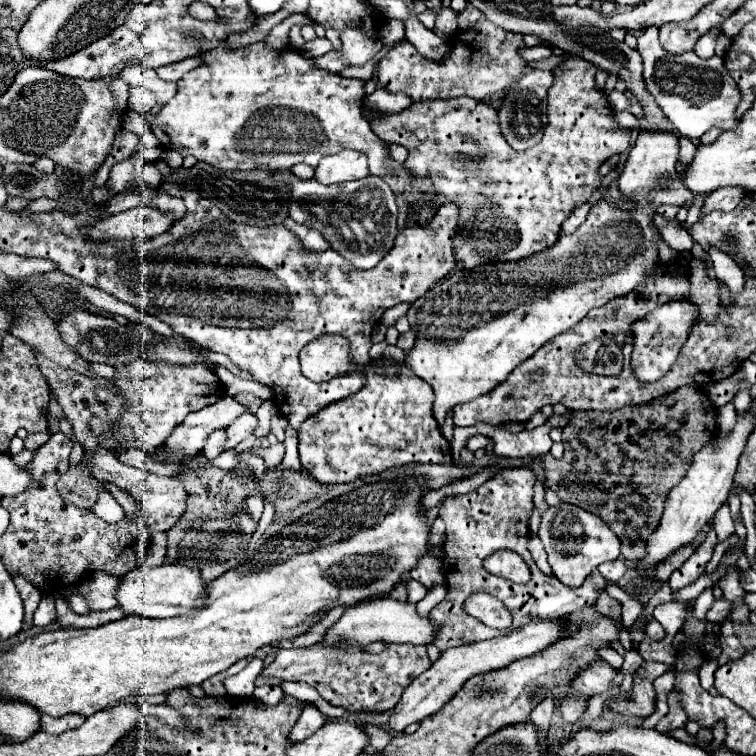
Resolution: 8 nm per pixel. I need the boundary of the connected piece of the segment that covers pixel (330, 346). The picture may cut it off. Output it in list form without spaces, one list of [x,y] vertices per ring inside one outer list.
[[[322,336],[310,342],[300,352],[300,364],[304,376],[314,382],[330,380],[336,374],[353,369],[353,360],[348,354],[348,342],[342,336]]]

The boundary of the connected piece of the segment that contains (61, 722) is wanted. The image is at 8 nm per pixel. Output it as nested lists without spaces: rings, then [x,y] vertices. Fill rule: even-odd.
[[[40,712],[42,718],[42,730],[50,734],[62,734],[66,730],[74,730],[84,724],[84,718],[52,718],[44,712]]]

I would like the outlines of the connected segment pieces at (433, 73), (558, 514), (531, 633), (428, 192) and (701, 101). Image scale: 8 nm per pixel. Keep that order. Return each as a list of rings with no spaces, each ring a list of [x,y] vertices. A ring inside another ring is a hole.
[[[480,18],[476,28],[456,30],[452,46],[444,60],[428,60],[412,48],[404,38],[400,40],[376,66],[378,84],[388,92],[408,94],[412,100],[432,100],[432,98],[458,98],[470,96],[474,100],[484,100],[500,90],[510,88],[528,68],[528,62],[522,58],[522,50],[528,48],[524,34],[508,32],[486,18]],[[473,42],[473,44],[464,44]]]
[[[570,504],[550,506],[542,516],[538,536],[546,548],[548,562],[552,566],[554,576],[572,588],[580,586],[584,578],[598,568],[598,564],[616,560],[620,556],[620,538],[608,528],[608,524],[604,524],[600,516]]]
[[[550,620],[550,622],[540,622],[540,624],[528,624],[528,626],[512,630],[510,634],[500,636],[500,638],[448,648],[436,662],[432,662],[432,666],[426,672],[416,676],[416,680],[412,680],[412,684],[404,690],[402,700],[396,704],[394,714],[390,716],[390,728],[394,732],[400,732],[408,724],[420,722],[422,718],[438,712],[460,690],[460,686],[468,678],[472,678],[476,674],[496,670],[496,668],[504,668],[504,666],[508,666],[510,662],[518,660],[518,658],[524,658],[524,656],[530,656],[534,652],[540,652],[540,650],[544,650],[546,646],[550,646],[552,642],[556,642],[564,634],[566,634],[564,624],[560,620]]]
[[[220,40],[218,48],[214,50],[208,50],[204,54],[200,54],[202,58],[202,64],[194,70],[190,70],[188,74],[182,76],[182,80],[178,80],[178,90],[176,90],[176,96],[158,112],[158,116],[154,120],[150,120],[150,126],[152,126],[152,132],[156,134],[156,138],[160,140],[160,144],[164,148],[174,148],[174,150],[180,150],[182,156],[194,156],[198,162],[206,162],[206,164],[212,164],[214,168],[222,168],[222,170],[252,170],[252,168],[268,168],[268,170],[280,170],[280,168],[288,168],[288,158],[292,154],[292,158],[298,160],[298,156],[302,158],[302,162],[308,160],[310,166],[316,168],[318,160],[324,158],[324,156],[332,156],[340,150],[360,150],[360,152],[366,152],[368,154],[368,162],[370,162],[370,172],[378,178],[382,178],[384,182],[390,184],[390,188],[394,192],[404,192],[408,196],[408,212],[410,214],[418,214],[418,224],[420,226],[426,226],[432,218],[434,218],[434,210],[430,208],[430,198],[434,194],[434,188],[430,184],[430,180],[412,180],[408,176],[408,172],[404,170],[404,166],[392,162],[392,164],[386,164],[384,156],[386,156],[386,150],[384,150],[384,144],[382,140],[372,132],[370,124],[366,122],[364,114],[362,114],[362,98],[364,98],[364,86],[366,86],[366,80],[360,80],[360,78],[344,78],[336,72],[328,72],[324,68],[316,68],[314,66],[314,60],[312,58],[304,58],[302,52],[286,46],[286,48],[280,48],[280,50],[274,50],[270,48],[266,42],[256,42],[256,44],[248,44],[248,46],[242,46],[242,48],[230,48],[226,40]]]
[[[648,28],[642,32],[638,38],[638,52],[644,60],[646,86],[680,136],[698,140],[712,126],[722,130],[736,128],[738,120],[734,112],[740,102],[740,90],[736,80],[724,68],[724,60],[720,56],[702,60],[692,52],[680,56],[668,54],[658,42],[658,28]]]

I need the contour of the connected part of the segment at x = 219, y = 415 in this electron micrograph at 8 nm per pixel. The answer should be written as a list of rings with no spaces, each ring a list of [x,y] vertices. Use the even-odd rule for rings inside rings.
[[[224,394],[220,400],[216,400],[216,404],[208,404],[202,410],[192,412],[180,426],[176,426],[164,442],[164,448],[174,454],[174,462],[184,456],[194,456],[202,450],[204,440],[208,440],[210,432],[226,428],[244,412],[248,412],[246,404],[238,402],[234,396]]]

